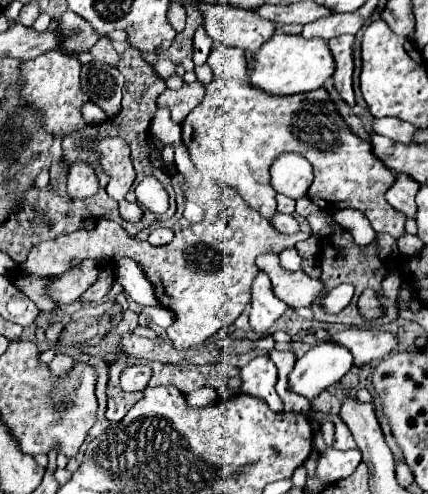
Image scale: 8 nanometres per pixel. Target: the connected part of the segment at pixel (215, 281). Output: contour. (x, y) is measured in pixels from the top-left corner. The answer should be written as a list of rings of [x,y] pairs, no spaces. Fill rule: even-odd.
[[[220,185],[214,189],[200,187],[186,191],[186,195],[202,205],[204,221],[178,231],[170,245],[152,247],[148,241],[128,237],[118,223],[100,219],[94,229],[80,229],[36,245],[30,251],[22,273],[62,275],[70,269],[72,261],[118,261],[120,257],[130,257],[142,265],[146,277],[154,285],[158,301],[174,313],[174,323],[166,329],[172,345],[176,349],[200,345],[222,327],[234,323],[250,303],[250,285],[258,273],[256,257],[268,251],[282,253],[286,247],[306,241],[310,233],[300,231],[298,235],[282,235],[274,231],[264,217],[238,197],[238,193]]]

